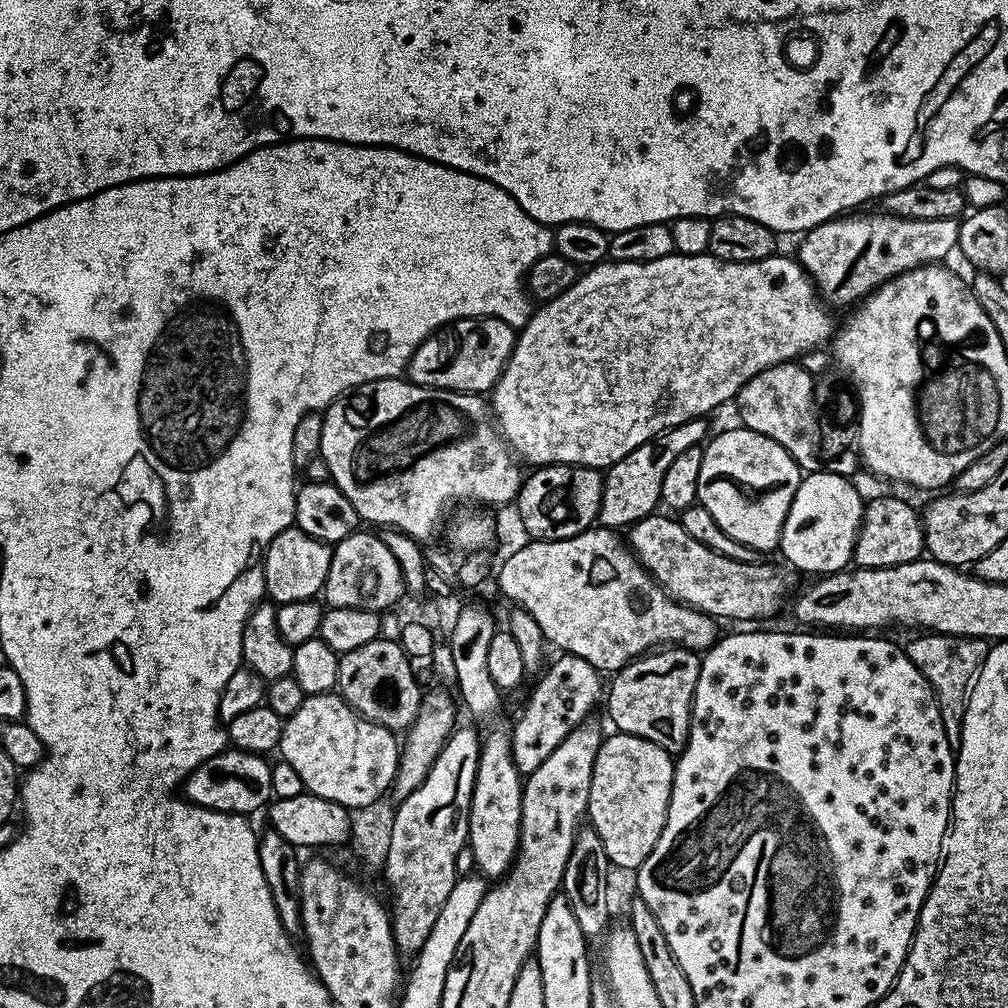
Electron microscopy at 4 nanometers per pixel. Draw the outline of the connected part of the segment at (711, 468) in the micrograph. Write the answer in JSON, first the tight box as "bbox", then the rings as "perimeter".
{"bbox":[697,426,802,554],"perimeter":[[[743,426],[728,428],[703,445],[697,501],[734,538],[761,554],[779,549],[780,531],[802,479],[802,469],[778,442]]]}

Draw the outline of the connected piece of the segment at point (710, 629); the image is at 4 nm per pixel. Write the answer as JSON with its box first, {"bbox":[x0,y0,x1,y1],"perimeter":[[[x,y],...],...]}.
{"bbox":[498,526,718,674],"perimeter":[[[593,526],[585,530],[582,534],[578,534],[574,538],[562,538],[561,540],[534,540],[519,550],[518,554],[511,555],[510,558],[501,563],[498,568],[500,570],[500,592],[508,600],[513,600],[513,605],[519,606],[528,611],[533,616],[534,621],[538,622],[541,627],[545,641],[549,645],[552,644],[556,648],[561,648],[561,653],[577,656],[586,662],[590,662],[590,666],[594,666],[597,672],[601,674],[615,674],[620,671],[624,665],[636,659],[638,656],[645,655],[649,650],[660,646],[679,646],[682,648],[690,648],[693,650],[707,650],[716,643],[718,639],[718,631],[716,632],[717,621],[711,616],[707,616],[704,612],[699,612],[696,608],[687,608],[684,604],[679,604],[678,601],[667,596],[660,589],[660,585],[653,580],[652,575],[640,565],[639,560],[632,555],[631,551],[626,547],[625,541],[620,540],[615,531],[610,528],[601,528]]]}

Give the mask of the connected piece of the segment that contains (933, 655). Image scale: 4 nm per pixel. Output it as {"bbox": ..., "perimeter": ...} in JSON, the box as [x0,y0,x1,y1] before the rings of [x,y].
{"bbox":[906,631,989,749],"perimeter":[[[925,631],[916,634],[906,651],[910,662],[926,678],[929,688],[936,696],[936,705],[942,714],[942,726],[952,749],[960,747],[960,735],[968,705],[968,694],[988,653],[989,641],[978,636],[949,636],[946,632]]]}

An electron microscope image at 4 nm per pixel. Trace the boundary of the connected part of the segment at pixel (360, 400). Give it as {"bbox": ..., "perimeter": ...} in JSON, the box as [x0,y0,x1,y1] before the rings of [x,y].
{"bbox":[319,378,522,542],"perimeter":[[[407,378],[371,380],[345,392],[335,402],[323,409],[322,415],[324,421],[322,422],[322,446],[319,455],[326,462],[326,466],[330,466],[331,483],[336,484],[338,490],[342,490],[342,494],[346,494],[346,498],[350,498],[350,506],[354,506],[354,510],[359,514],[361,521],[367,522],[369,520],[370,523],[376,524],[375,526],[380,528],[396,528],[399,532],[405,532],[407,536],[412,536],[418,541],[428,542],[427,540],[435,534],[436,527],[439,524],[441,527],[446,513],[453,506],[464,506],[469,502],[476,506],[511,504],[520,492],[522,483],[521,465],[512,449],[508,447],[508,441],[500,435],[483,395],[471,392],[451,392],[445,388],[418,386]]]}

